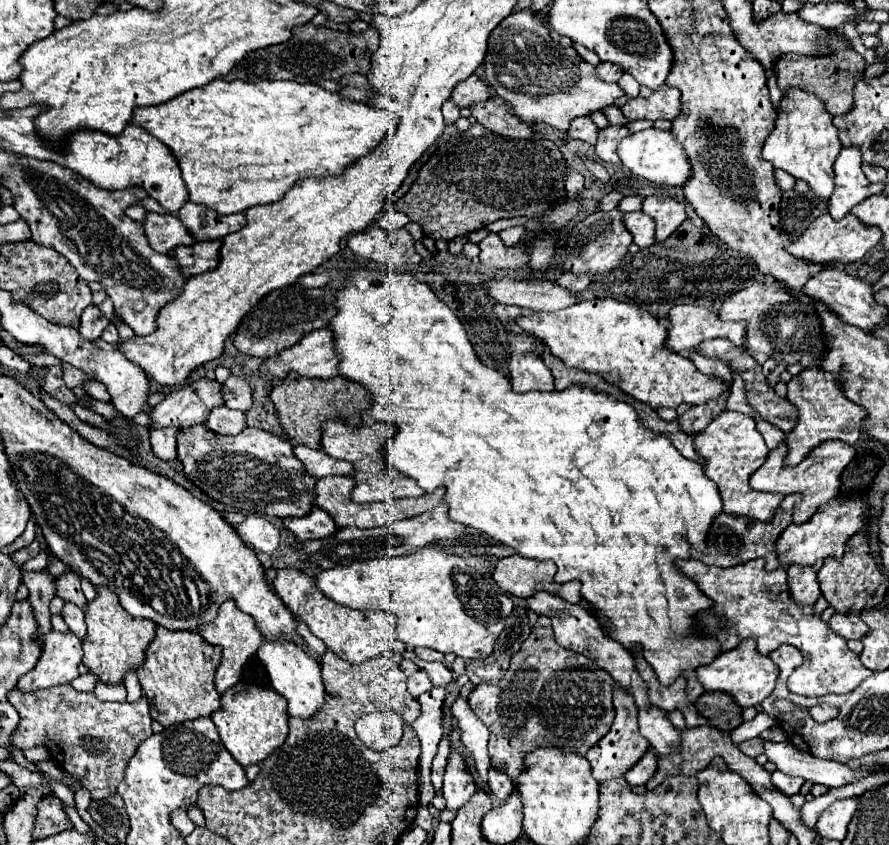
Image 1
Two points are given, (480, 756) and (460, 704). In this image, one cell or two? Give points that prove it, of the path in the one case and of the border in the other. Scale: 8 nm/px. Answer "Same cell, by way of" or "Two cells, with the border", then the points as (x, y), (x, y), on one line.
Same cell, by way of (473, 730)

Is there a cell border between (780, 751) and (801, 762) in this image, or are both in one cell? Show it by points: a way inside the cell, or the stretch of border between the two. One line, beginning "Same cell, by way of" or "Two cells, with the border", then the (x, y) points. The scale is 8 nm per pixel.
Same cell, by way of (788, 763)

